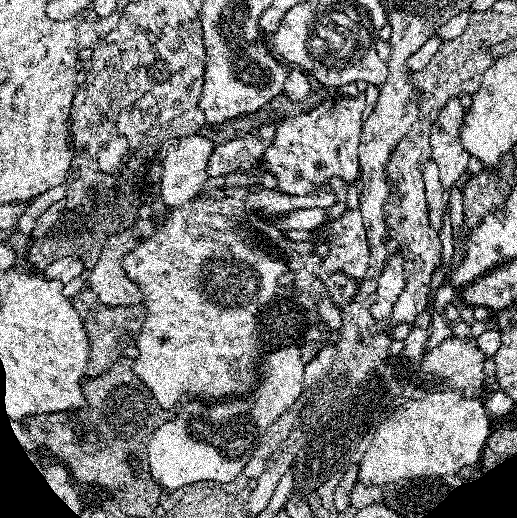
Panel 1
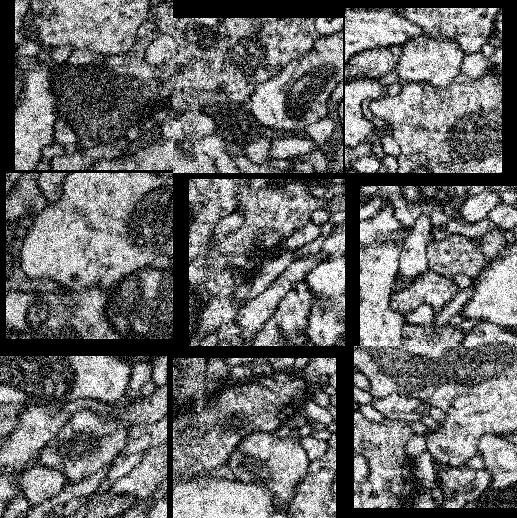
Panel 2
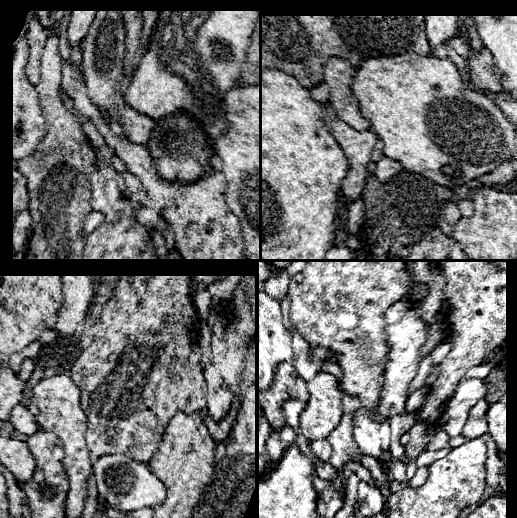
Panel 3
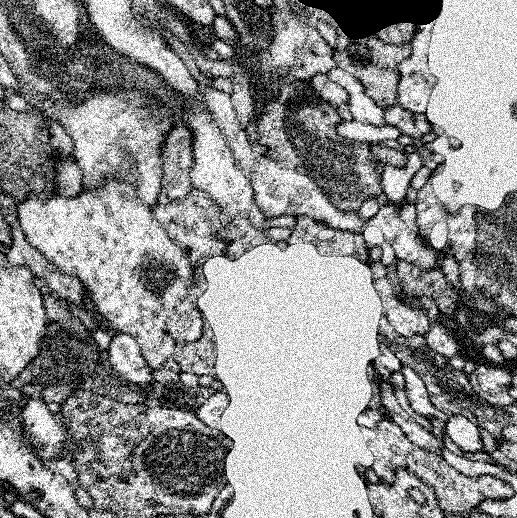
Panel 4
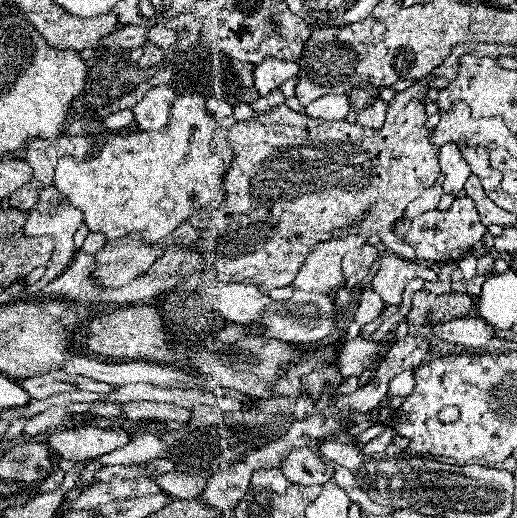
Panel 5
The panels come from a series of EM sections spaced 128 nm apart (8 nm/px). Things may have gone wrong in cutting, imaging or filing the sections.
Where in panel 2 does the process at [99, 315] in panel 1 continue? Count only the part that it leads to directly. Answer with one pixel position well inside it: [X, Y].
[27, 200]

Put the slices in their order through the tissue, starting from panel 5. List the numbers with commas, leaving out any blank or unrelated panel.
5, 4, 3, 2, 1

